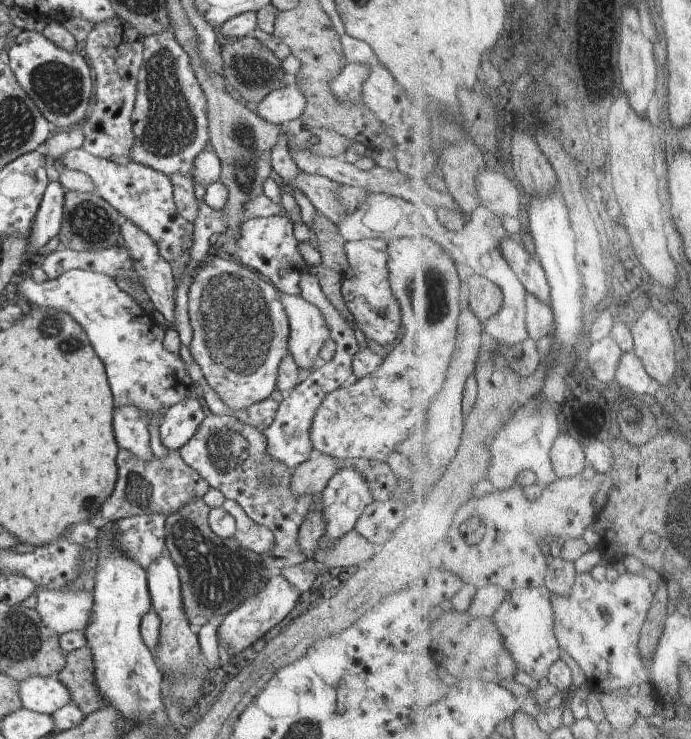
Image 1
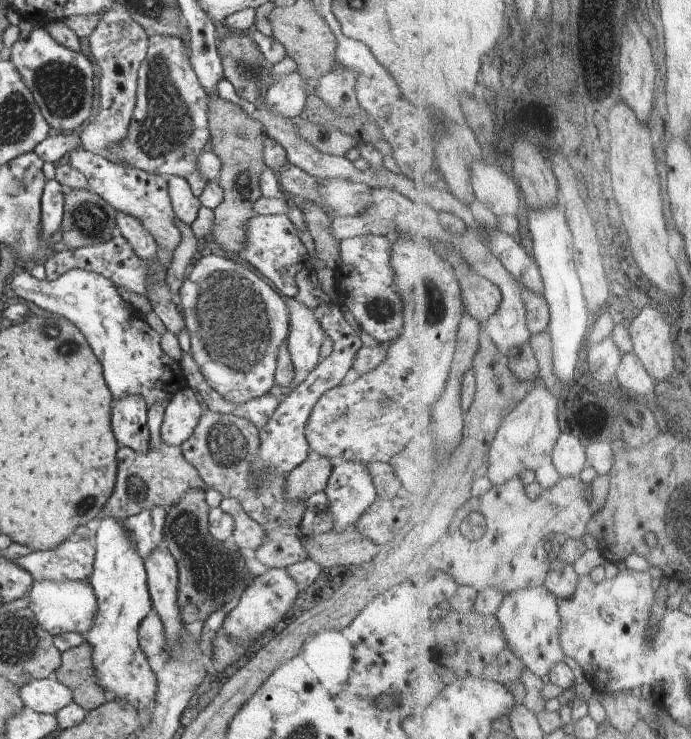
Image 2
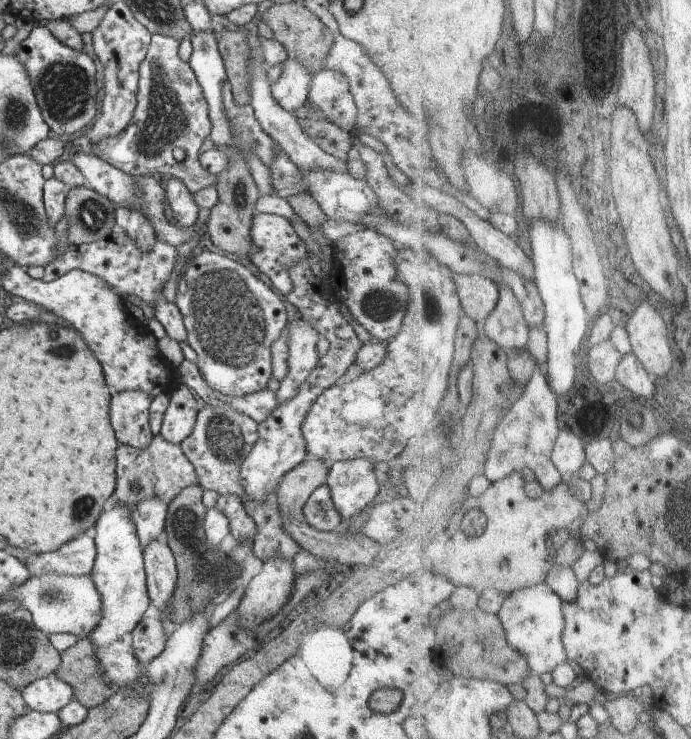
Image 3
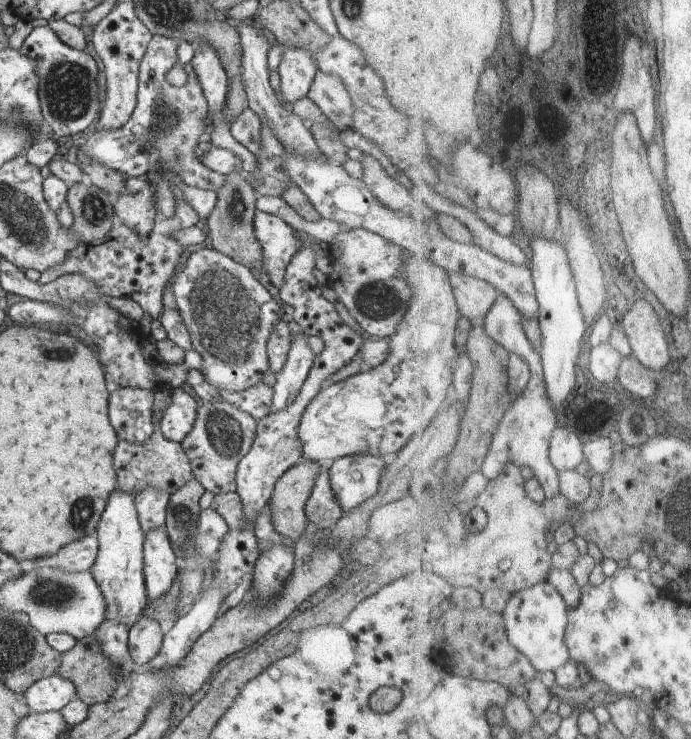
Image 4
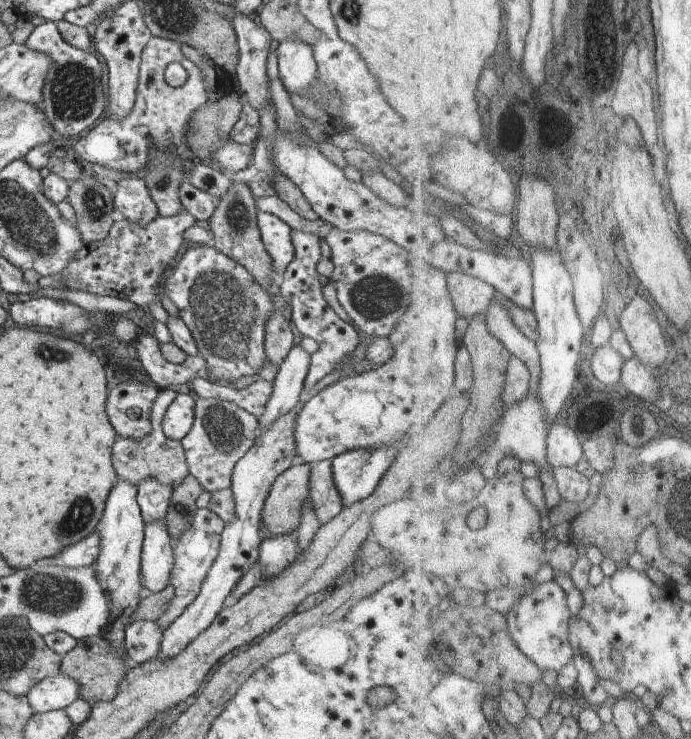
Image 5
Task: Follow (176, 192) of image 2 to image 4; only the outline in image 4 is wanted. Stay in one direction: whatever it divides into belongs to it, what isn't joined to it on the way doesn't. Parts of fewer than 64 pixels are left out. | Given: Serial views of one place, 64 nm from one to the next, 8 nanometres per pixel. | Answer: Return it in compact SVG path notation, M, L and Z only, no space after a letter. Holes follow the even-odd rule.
M178 192L176 210L172 218L158 217L154 228L146 239L129 226L114 225L108 234L98 242L80 243L69 251L63 263L48 267L42 272L39 281L46 284L68 273L80 273L92 279L103 295L120 298L127 297L141 305L144 312L149 312L158 319L163 312L162 291L177 273L180 254L184 248L175 240L173 234L180 229L193 227L200 217L182 192Z

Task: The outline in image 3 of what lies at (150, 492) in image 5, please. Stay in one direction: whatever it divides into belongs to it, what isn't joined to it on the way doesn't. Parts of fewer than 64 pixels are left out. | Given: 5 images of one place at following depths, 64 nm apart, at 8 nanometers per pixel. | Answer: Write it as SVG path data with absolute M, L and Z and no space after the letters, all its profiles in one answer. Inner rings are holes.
M153 497L142 501L131 514L141 547L147 547L153 540L164 536L167 504Z

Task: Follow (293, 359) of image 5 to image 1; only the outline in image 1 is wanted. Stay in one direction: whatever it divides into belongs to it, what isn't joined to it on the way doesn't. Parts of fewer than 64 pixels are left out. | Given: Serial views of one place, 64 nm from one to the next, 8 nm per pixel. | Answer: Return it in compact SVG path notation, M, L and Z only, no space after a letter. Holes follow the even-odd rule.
M300 293L280 294L289 320L289 351L304 377L317 366L319 350L331 337L330 329L320 309Z

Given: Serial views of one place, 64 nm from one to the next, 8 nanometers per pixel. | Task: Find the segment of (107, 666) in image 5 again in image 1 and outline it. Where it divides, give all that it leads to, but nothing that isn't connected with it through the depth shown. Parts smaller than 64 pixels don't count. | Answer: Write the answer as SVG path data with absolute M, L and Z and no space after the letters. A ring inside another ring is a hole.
M88 646L66 654L65 665L60 670L57 678L60 679L60 682L64 683L64 686L67 686L71 696L71 702L76 704L85 716L106 705L95 685L95 664Z

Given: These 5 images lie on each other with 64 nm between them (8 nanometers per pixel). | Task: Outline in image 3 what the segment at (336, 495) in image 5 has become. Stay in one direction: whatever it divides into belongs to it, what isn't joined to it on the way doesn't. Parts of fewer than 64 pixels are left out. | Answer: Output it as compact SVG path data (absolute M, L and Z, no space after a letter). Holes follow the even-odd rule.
M327 484L319 486L303 506L305 521L318 532L341 529L339 512L334 508Z

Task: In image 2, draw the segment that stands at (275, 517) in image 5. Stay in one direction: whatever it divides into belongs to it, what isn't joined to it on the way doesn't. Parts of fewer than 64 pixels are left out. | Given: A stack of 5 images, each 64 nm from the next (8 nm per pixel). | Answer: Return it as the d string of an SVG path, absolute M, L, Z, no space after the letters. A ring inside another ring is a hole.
M311 452L310 456L302 462L300 466L297 466L294 470L291 470L286 476L287 481L284 486L284 490L287 497L290 500L306 502L310 496L319 493L326 488L333 468L334 467L330 464L329 458ZM297 528L297 534L309 558L326 571L332 566L357 566L363 569L374 557L374 544L356 528L343 533L330 531L319 535L308 535Z

